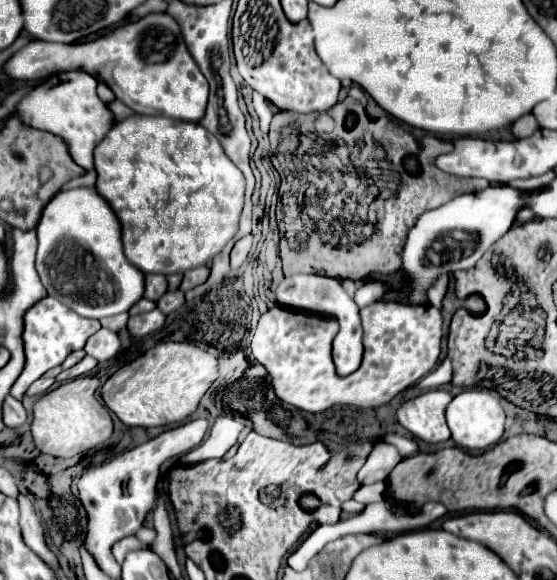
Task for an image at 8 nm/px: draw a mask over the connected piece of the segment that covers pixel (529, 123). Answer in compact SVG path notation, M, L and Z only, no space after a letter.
M526 114L526 116L522 116L520 120L516 120L514 122L514 126L512 126L512 132L514 132L514 136L516 138L524 138L524 136L530 136L532 132L536 132L538 130L538 124L536 124L536 118L532 116L532 114Z

